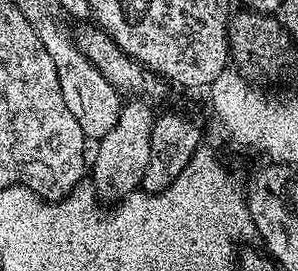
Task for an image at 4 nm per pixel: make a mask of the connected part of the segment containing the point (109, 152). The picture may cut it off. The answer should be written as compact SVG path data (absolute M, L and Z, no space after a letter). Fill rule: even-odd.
M123 105L116 125L112 132L108 132L103 138L97 139L92 150L92 185L99 199L117 200L123 194L141 187L144 180L144 168L148 168L148 155L152 144L152 128L154 127L155 111L145 110L145 105Z

